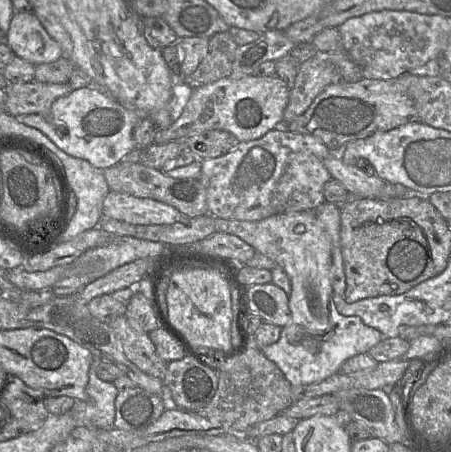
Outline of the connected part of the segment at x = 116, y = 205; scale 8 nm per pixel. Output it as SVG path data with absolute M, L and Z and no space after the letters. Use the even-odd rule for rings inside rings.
M110 190L103 202L103 217L136 225L188 223L191 219L173 206Z

